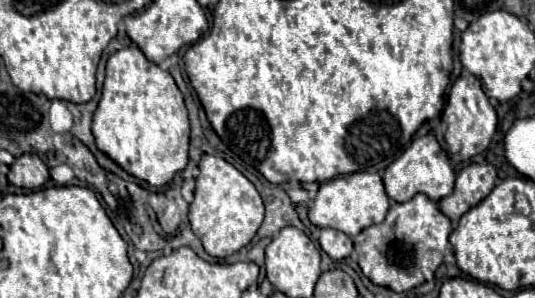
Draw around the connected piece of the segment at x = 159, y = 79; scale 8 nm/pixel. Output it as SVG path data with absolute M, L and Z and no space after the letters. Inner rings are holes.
M137 45L109 57L103 95L91 129L105 155L129 175L155 187L169 183L189 161L189 117L183 95L171 73L147 61Z

